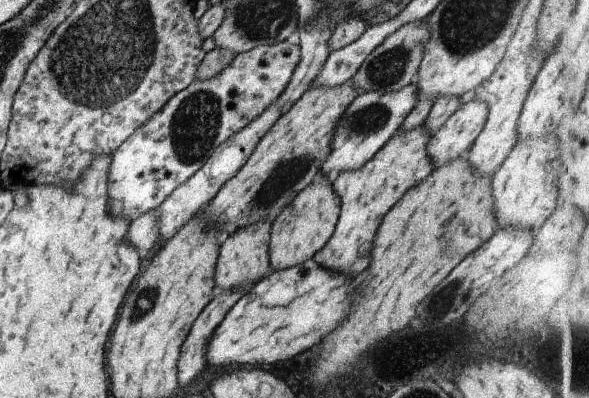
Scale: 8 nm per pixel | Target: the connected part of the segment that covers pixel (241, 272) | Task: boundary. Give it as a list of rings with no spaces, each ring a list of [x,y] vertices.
[[[258,221],[232,233],[223,242],[215,264],[216,292],[230,291],[240,285],[247,285],[247,282],[250,281],[256,284],[261,278],[270,274],[269,242],[271,226],[272,222],[270,221]]]

